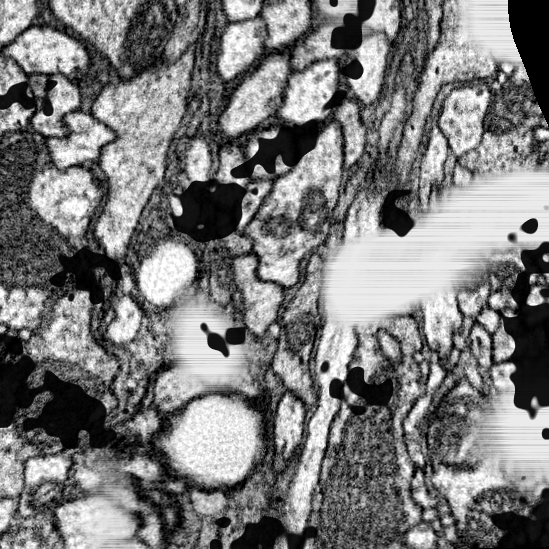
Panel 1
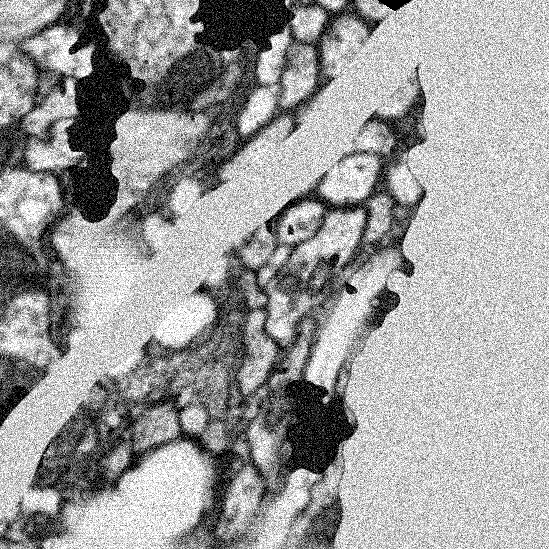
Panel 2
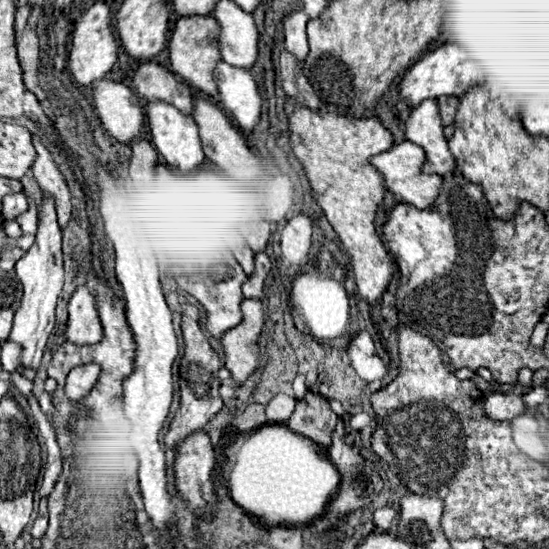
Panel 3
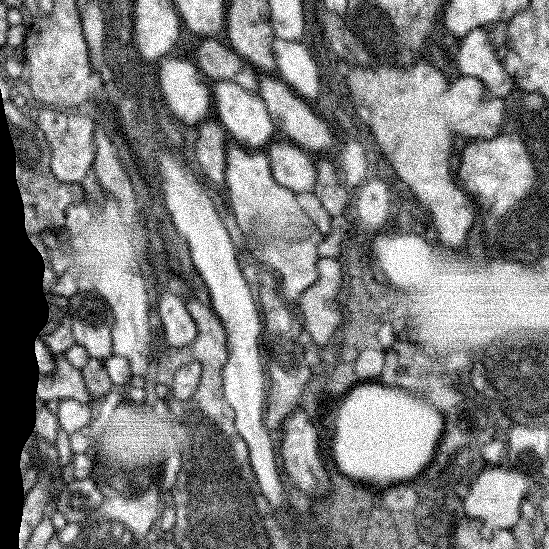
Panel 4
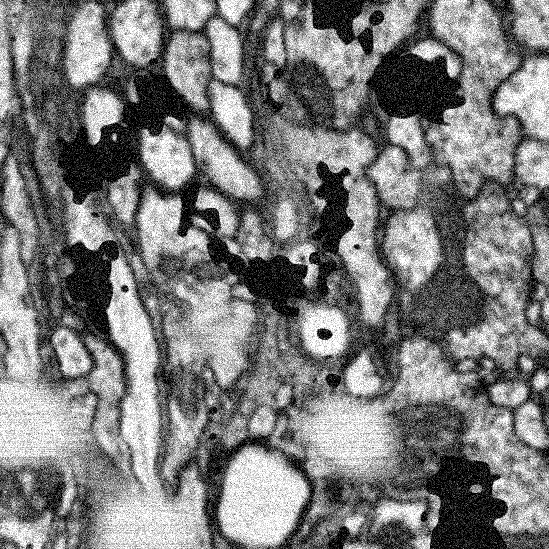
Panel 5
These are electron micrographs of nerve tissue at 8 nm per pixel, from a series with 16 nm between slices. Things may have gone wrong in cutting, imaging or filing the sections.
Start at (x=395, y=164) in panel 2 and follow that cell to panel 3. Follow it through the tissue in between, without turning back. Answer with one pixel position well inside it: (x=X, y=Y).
(x=121, y=112)

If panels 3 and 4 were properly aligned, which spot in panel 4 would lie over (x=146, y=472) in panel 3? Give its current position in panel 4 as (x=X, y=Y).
(x=257, y=457)

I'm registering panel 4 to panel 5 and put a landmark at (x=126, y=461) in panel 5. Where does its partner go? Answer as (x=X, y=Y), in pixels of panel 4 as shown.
(x=230, y=422)

